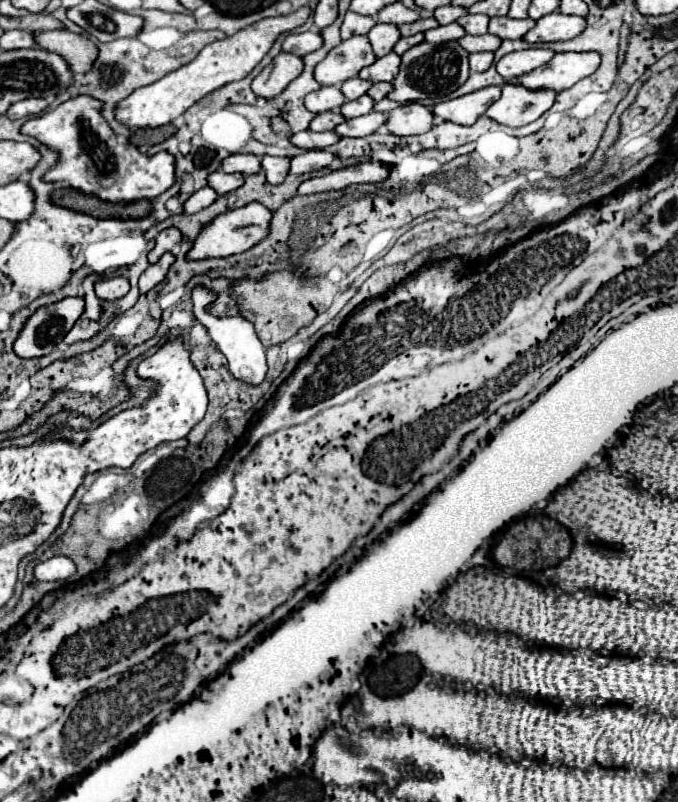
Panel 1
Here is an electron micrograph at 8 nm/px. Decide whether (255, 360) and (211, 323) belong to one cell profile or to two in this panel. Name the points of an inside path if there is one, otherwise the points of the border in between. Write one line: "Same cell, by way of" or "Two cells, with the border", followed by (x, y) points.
Same cell, by way of (235, 337)

